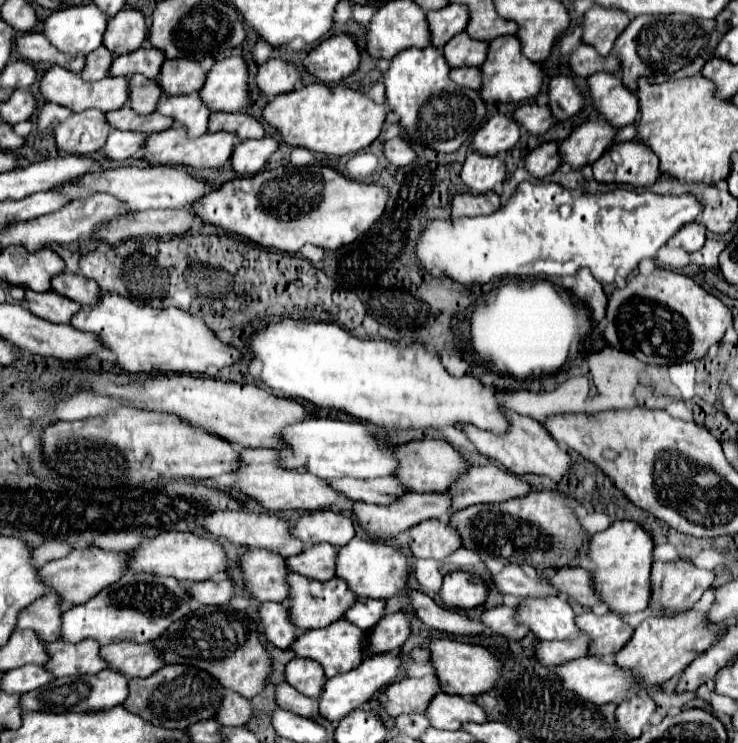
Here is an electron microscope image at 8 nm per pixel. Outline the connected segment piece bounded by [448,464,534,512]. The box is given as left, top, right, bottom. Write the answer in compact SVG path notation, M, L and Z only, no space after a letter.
M494 464L474 466L456 484L448 488L452 494L452 512L472 504L500 504L514 498L524 498L534 488L520 476Z

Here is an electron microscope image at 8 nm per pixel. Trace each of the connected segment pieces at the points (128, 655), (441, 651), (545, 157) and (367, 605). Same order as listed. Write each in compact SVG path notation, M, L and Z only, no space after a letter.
M152 642L108 644L108 646L102 646L100 656L110 664L110 668L122 672L126 678L144 678L164 666Z
M452 638L434 640L430 644L430 660L436 668L436 676L442 684L442 690L448 694L460 694L460 696L472 696L484 694L484 690L490 690L496 684L496 678L500 678L500 658L478 644L468 644Z
M558 142L540 144L526 156L526 170L530 174L534 174L536 178L550 176L560 166L562 166L562 158L560 158L560 150L558 150Z
M360 598L360 602L356 602L346 614L344 618L350 620L352 624L356 624L362 630L370 630L372 626L376 626L376 622L382 620L384 616L384 600L374 600L374 598Z

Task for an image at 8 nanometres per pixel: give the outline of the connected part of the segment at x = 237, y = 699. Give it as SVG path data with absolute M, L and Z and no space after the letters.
M228 690L214 718L224 726L246 726L252 720L252 716L254 716L254 704L248 698Z

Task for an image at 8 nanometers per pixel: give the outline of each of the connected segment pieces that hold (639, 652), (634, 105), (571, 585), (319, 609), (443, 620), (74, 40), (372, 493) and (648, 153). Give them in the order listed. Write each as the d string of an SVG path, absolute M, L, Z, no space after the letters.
M692 608L680 614L652 614L636 628L632 640L616 654L614 662L622 668L630 668L634 676L644 680L644 684L664 684L680 676L690 666L692 658L712 648L712 644L718 642L720 634L722 628L708 628L706 610Z
M592 74L588 78L590 96L598 112L616 128L632 124L640 112L636 94L632 94L618 74Z
M580 566L576 568L550 568L546 570L550 582L566 596L574 598L582 606L596 606L600 604L600 596L596 594L596 588L592 586L592 574Z
M290 572L286 580L288 580L292 592L290 592L288 600L284 602L284 606L290 608L292 622L300 630L314 630L314 628L322 628L322 626L328 626L328 624L340 620L344 610L348 610L348 606L352 606L352 602L358 600L356 594L352 594L348 590L348 582L344 582L342 578L332 578L328 582L320 582L320 580L312 580L312 578L300 576L296 572Z
M410 592L410 598L416 610L416 616L434 630L442 630L450 636L460 636L460 638L480 636L488 630L480 620L472 620L466 614L460 614L456 610L436 606L436 602L422 592Z
M72 6L52 12L44 22L44 34L62 52L68 54L90 54L102 46L108 14L98 6Z
M338 478L330 480L330 486L352 500L372 502L388 506L388 502L396 502L396 498L404 496L404 486L396 478L374 478L374 480L358 480L358 478Z
M642 140L612 144L592 168L598 182L630 184L634 188L648 188L662 176L656 154Z

